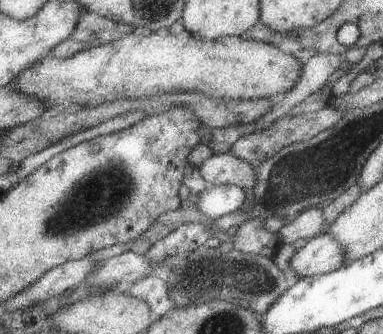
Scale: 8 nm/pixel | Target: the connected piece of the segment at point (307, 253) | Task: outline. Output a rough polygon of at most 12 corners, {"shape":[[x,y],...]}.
{"shape":[[328,234],[295,251],[291,269],[303,277],[327,274],[346,261]]}

